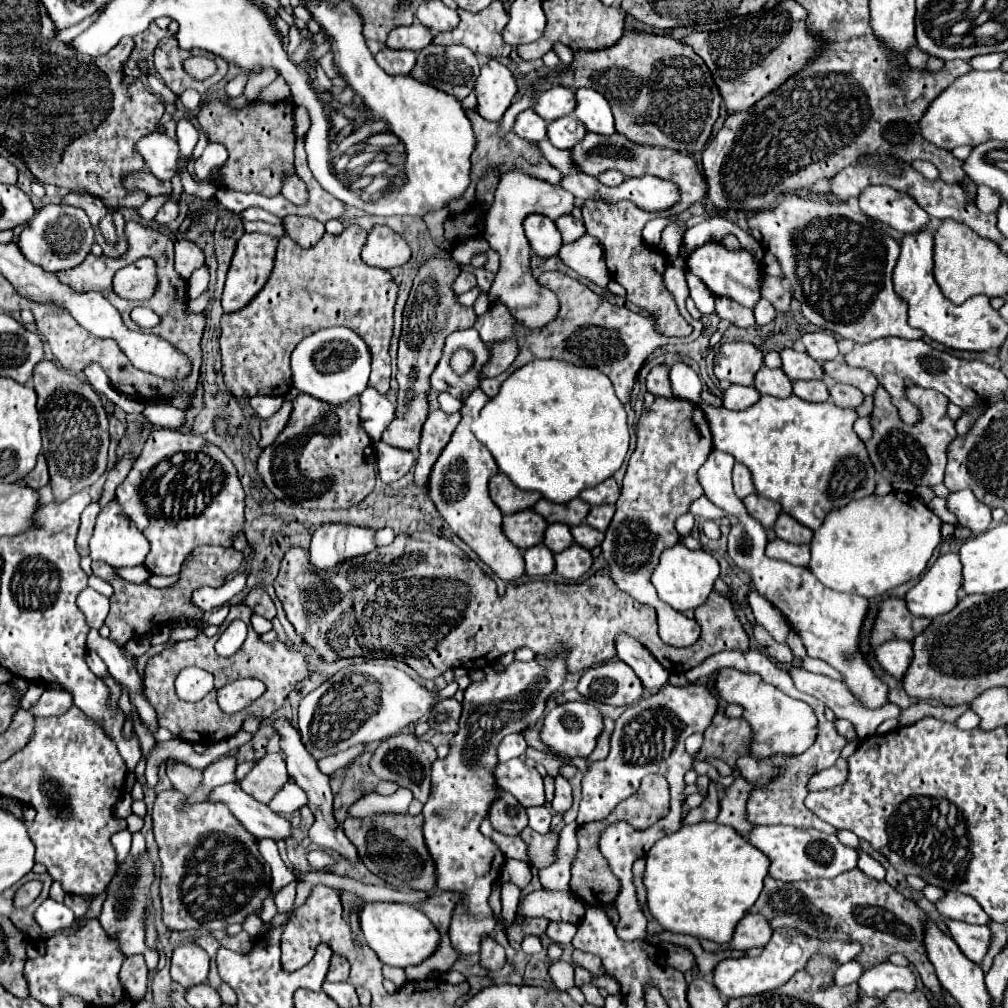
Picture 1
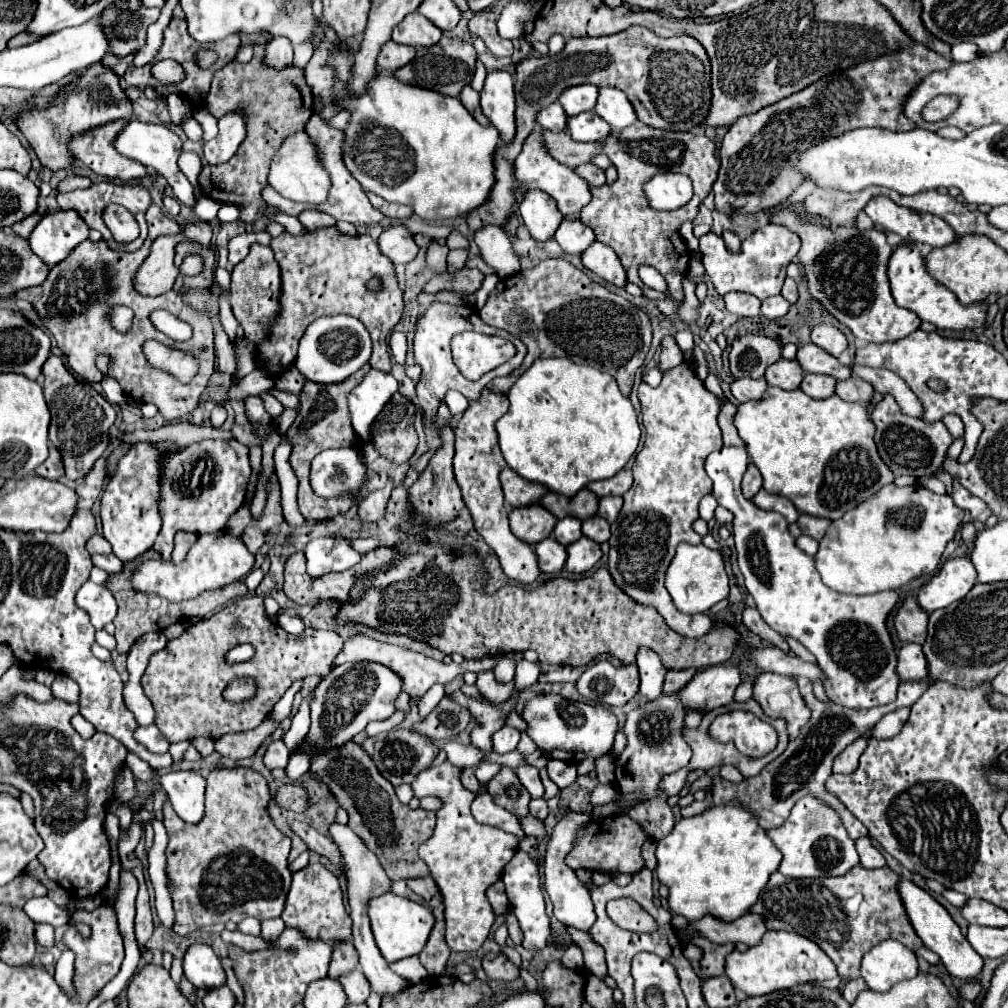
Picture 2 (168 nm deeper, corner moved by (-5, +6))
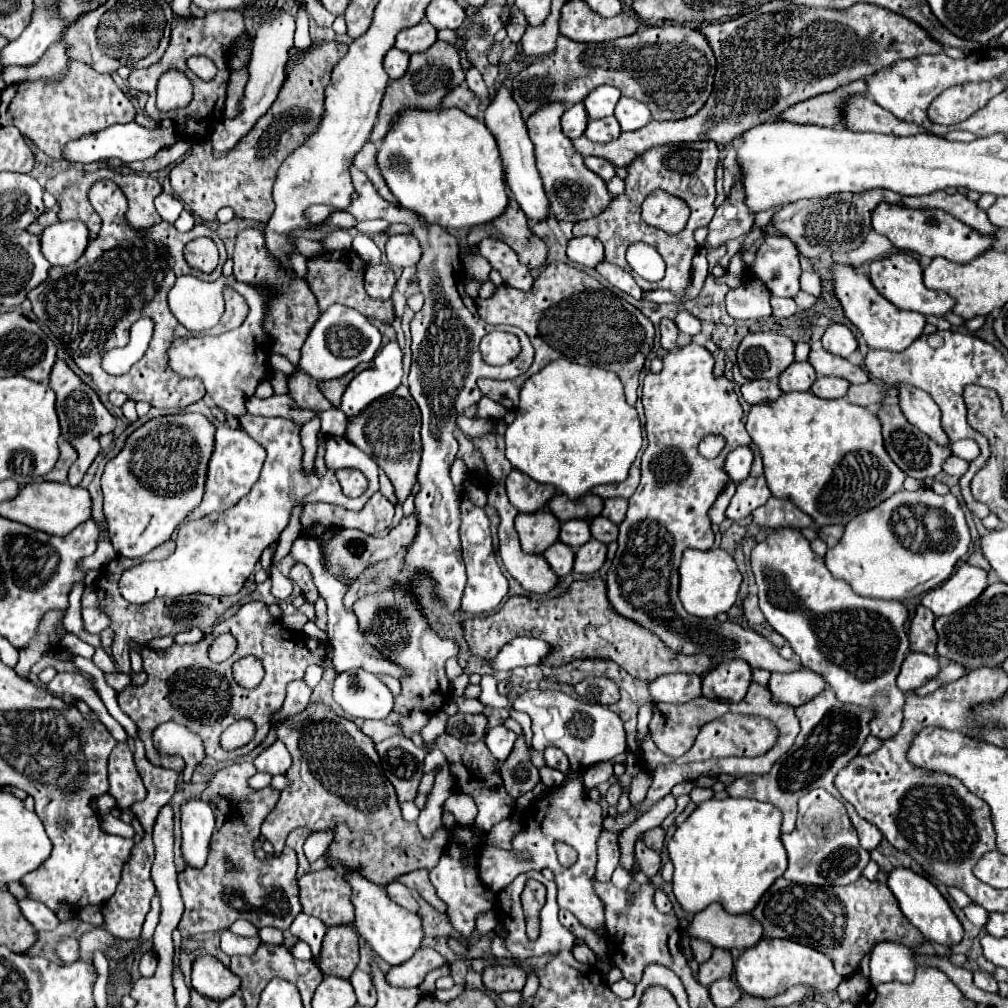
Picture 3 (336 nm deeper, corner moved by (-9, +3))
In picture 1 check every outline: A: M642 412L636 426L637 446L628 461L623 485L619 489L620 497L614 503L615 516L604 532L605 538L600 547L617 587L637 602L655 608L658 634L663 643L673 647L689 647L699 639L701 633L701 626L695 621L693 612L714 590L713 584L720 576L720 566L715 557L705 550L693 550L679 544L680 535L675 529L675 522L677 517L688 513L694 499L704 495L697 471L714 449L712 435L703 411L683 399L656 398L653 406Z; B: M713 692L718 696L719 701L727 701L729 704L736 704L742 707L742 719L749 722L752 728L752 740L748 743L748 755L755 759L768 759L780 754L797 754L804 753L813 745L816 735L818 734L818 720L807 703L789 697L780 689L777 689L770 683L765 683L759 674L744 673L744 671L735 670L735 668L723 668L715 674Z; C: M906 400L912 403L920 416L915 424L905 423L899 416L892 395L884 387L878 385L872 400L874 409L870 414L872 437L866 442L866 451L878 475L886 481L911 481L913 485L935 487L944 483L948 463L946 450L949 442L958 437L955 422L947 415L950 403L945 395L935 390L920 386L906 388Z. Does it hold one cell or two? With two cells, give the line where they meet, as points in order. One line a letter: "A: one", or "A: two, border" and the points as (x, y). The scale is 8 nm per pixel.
A: two, border (678, 543), (669, 546), (659, 556), (649, 578), (663, 601), (675, 610), (692, 614)
B: one
C: one

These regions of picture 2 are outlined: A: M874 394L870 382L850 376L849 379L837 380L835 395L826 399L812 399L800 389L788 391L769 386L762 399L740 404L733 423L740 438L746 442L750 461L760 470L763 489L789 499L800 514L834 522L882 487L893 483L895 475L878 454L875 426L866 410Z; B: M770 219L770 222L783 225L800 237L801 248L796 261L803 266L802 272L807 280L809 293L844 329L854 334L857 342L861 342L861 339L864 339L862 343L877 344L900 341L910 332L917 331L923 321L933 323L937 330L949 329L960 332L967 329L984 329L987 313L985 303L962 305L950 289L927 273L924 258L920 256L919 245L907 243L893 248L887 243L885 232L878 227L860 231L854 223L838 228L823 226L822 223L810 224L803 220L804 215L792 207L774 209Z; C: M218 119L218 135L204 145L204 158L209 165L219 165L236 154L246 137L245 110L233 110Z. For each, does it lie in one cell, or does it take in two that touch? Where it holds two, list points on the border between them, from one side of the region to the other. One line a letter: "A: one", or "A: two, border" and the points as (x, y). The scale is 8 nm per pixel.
A: two, border (835, 395), (837, 394), (843, 400), (860, 402), (865, 405)
B: two, border (893, 248), (886, 266), (891, 296), (899, 306), (909, 309), (922, 321)
C: one

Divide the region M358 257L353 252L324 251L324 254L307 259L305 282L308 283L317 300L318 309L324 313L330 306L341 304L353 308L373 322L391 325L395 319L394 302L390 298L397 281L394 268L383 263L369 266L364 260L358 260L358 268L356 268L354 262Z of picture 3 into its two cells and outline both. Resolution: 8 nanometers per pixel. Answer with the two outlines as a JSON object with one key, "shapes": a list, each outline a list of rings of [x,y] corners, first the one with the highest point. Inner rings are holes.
{"shapes":[[[[328,252],[307,259],[307,272],[305,282],[308,283],[312,294],[317,300],[317,306],[321,313],[334,304],[341,304],[347,308],[353,308],[369,320],[392,324],[395,319],[394,302],[392,300],[375,300],[366,294],[364,288],[366,268],[369,266],[364,260],[358,260],[358,268],[354,266],[359,256],[353,252]]],[[[383,263],[368,266],[364,276],[366,294],[375,300],[391,300],[397,281],[393,269],[390,265]]]]}

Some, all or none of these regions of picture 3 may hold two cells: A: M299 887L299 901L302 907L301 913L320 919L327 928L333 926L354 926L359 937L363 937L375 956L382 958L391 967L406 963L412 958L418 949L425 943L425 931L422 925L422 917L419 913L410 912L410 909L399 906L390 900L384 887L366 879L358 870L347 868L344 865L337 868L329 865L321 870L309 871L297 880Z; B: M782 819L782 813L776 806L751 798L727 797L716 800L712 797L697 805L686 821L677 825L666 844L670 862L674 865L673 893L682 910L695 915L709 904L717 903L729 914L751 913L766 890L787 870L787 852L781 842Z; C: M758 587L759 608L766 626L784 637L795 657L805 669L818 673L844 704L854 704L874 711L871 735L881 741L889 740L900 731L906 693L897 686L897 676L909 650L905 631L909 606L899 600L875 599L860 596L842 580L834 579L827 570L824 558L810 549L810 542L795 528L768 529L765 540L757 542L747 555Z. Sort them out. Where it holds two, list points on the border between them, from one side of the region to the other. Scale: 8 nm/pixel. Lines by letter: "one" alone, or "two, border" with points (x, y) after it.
A: two, border (336, 868), (350, 889), (354, 925)
B: one
C: one

